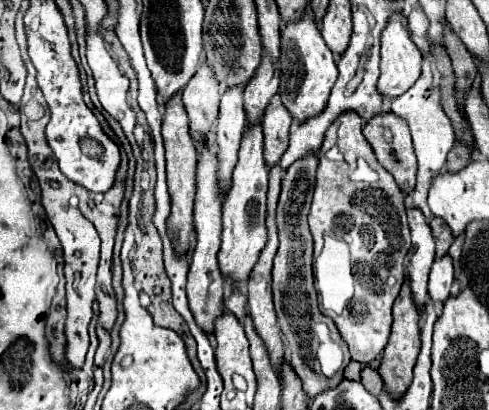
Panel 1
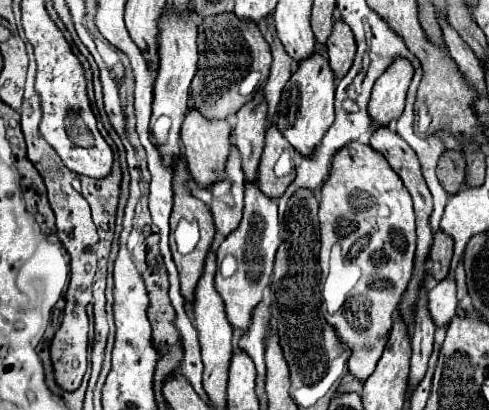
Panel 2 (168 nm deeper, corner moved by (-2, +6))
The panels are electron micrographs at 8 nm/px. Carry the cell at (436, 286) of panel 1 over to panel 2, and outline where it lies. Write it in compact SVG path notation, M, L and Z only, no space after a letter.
M446 276L440 280L430 292L428 292L428 310L434 318L434 324L448 324L450 318L458 312L458 300L456 300L456 282L452 276Z

